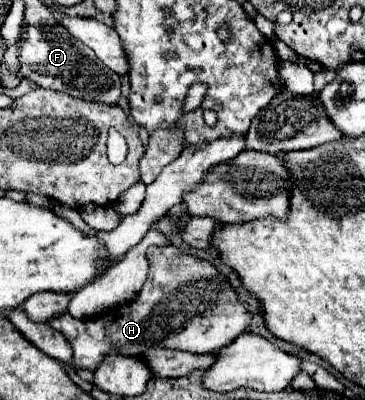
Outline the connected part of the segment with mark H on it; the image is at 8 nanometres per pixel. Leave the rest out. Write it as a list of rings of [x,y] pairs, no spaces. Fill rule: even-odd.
[[[173,245],[149,247],[147,259],[149,259],[149,275],[143,289],[135,297],[135,301],[117,305],[89,319],[75,319],[69,313],[63,313],[49,321],[49,325],[55,331],[63,333],[65,339],[71,343],[73,365],[77,369],[95,371],[97,365],[103,361],[103,357],[109,355],[113,349],[119,349],[121,353],[129,353],[129,355],[145,355],[151,343],[157,347],[169,347],[169,349],[181,349],[181,351],[193,351],[193,353],[219,351],[247,331],[253,319],[253,313],[245,307],[247,303],[239,299],[237,291],[229,285],[229,281],[221,275],[221,271],[213,263],[209,263],[207,259],[199,259],[195,255],[183,253],[179,247],[173,247]]]

